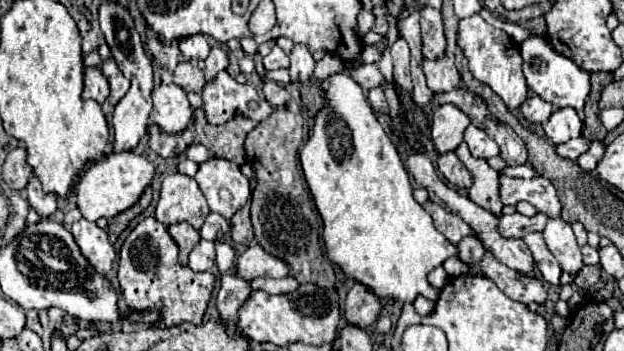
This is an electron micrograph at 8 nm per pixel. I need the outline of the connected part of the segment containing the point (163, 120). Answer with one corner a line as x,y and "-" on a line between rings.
161,84
153,90
153,112
151,120
169,134
185,130
191,122
193,108
187,100
187,94
177,84

